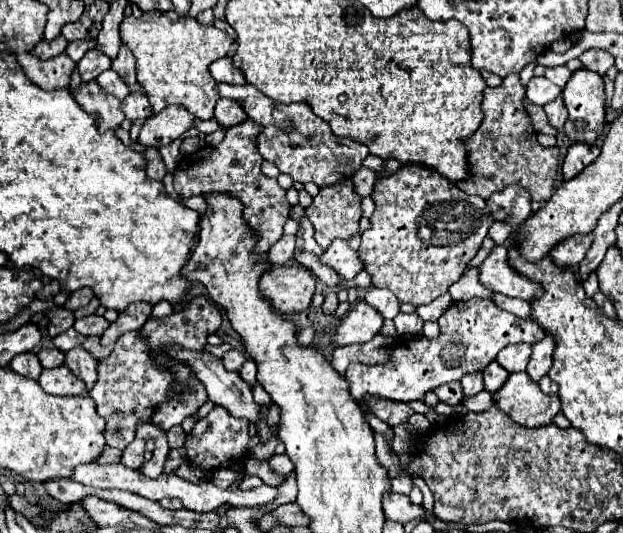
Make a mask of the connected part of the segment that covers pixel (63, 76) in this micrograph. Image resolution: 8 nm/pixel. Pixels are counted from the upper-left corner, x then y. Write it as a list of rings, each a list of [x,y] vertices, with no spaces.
[[[17,54],[27,78],[41,86],[43,90],[57,90],[57,88],[69,88],[71,74],[75,70],[75,62],[67,54],[59,54],[57,58],[39,60],[31,54]]]

